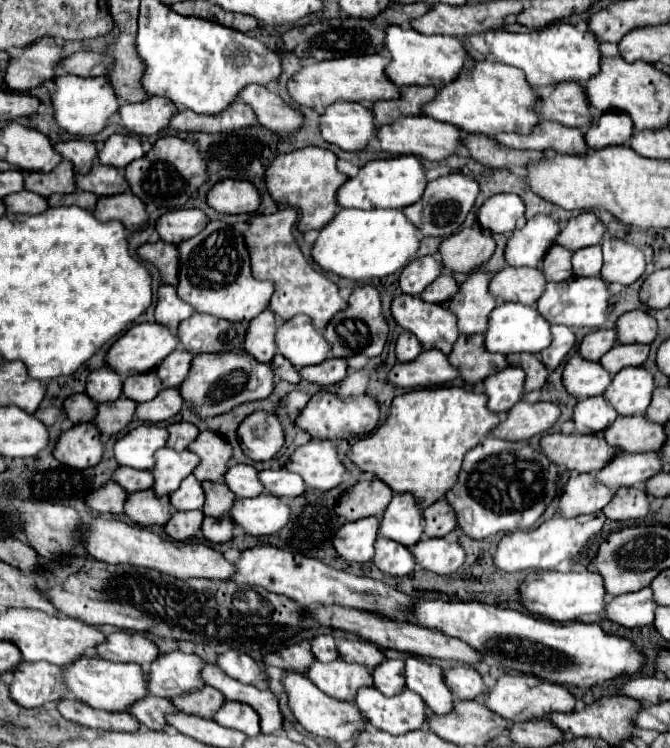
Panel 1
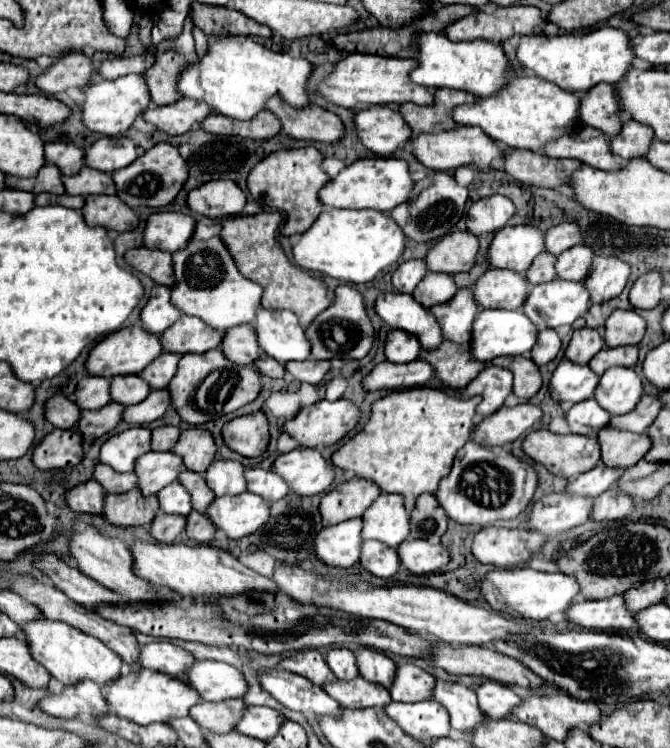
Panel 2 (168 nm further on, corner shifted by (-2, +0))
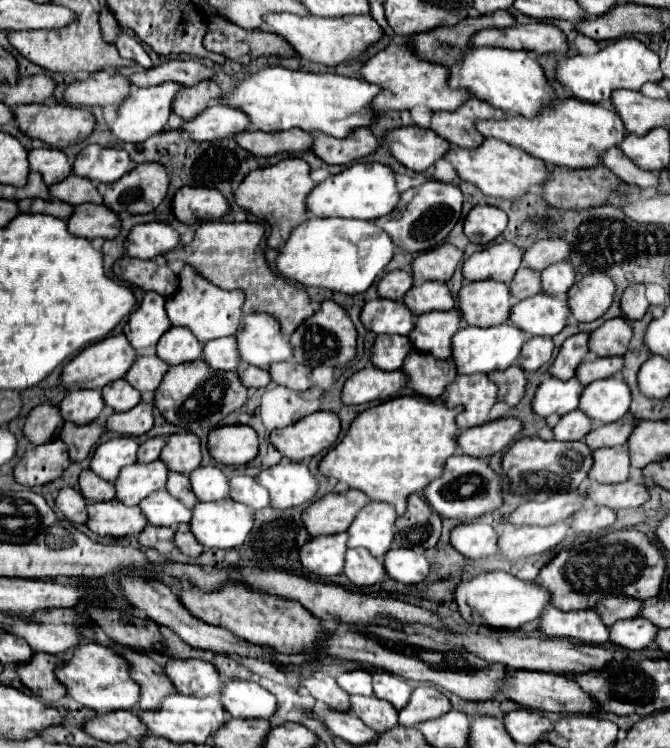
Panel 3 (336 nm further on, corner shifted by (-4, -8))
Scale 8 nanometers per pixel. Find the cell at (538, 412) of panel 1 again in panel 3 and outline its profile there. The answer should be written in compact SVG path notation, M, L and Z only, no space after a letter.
M500 418L482 426L462 430L456 438L456 444L468 456L486 458L496 452L502 452L508 444L512 444L520 430L522 422L518 418Z

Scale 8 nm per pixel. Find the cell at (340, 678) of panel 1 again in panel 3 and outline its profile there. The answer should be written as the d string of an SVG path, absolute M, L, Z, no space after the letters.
M352 696L352 712L376 732L386 732L398 724L398 710L376 696Z

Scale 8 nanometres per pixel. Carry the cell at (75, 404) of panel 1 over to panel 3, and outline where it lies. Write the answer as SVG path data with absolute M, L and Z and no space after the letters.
M40 404L28 414L22 432L32 444L46 444L60 434L62 424L64 420L56 406Z

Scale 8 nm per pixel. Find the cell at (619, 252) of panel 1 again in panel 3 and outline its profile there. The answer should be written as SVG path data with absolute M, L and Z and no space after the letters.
M592 272L586 274L568 290L570 312L578 322L592 322L606 314L614 298L614 282L610 276Z

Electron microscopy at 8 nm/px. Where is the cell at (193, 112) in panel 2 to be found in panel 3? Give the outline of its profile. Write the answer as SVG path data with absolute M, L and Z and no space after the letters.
M216 104L206 108L200 116L190 122L184 122L184 130L196 140L216 140L216 138L232 138L238 132L248 130L250 120L238 108L226 108L224 104Z

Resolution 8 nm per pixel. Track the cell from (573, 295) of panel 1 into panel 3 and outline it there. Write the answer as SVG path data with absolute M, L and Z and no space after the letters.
M538 292L510 308L510 322L528 336L554 336L566 326L568 316L566 298L546 292Z

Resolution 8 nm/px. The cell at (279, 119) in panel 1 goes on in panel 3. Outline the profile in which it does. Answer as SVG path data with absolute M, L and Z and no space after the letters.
M360 128L342 140L320 132L312 148L312 152L324 162L342 164L342 166L366 158L376 150L378 150L378 138L368 128Z

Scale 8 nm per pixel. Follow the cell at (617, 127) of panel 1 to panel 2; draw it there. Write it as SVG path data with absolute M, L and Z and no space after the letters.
M626 120L622 122L622 130L610 138L610 152L614 156L620 156L622 160L640 158L646 154L652 140L654 140L652 128L634 120Z

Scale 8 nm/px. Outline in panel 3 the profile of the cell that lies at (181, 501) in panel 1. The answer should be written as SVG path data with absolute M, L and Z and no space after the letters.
M166 490L152 492L140 504L142 514L146 516L148 524L154 526L176 526L180 522L190 522L192 512Z

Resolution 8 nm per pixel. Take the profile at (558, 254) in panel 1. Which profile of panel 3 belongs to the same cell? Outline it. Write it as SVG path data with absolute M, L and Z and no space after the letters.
M526 266L518 268L518 272L514 274L514 280L510 282L510 294L516 300L524 300L524 298L538 294L540 290L542 290L540 288L540 274L526 268Z

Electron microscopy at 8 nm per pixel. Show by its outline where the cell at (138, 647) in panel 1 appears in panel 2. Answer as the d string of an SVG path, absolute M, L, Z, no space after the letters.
M166 640L142 646L140 656L136 660L136 664L142 668L166 672L168 676L174 676L180 680L184 678L182 674L186 674L186 670L192 666L192 662L194 662L194 658L184 648L178 648Z

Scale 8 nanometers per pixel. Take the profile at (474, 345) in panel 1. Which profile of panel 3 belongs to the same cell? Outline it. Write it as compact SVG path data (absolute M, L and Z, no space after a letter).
M410 352L400 370L406 372L406 386L432 400L440 398L446 386L456 378L452 360L436 360L422 352Z

